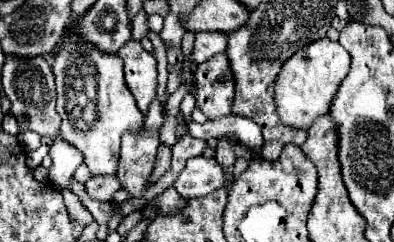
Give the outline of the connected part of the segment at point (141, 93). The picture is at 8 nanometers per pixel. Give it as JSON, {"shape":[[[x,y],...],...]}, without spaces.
{"shape":[[[130,39],[118,51],[124,61],[124,77],[126,85],[132,91],[138,109],[146,115],[148,105],[156,95],[156,59],[148,55],[139,41]]]}

